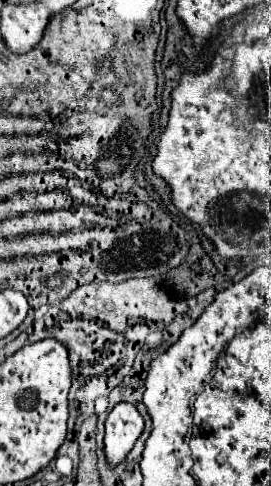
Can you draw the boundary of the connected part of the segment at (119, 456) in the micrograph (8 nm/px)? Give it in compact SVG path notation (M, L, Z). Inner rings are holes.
M118 402L106 418L104 446L108 464L112 466L120 464L134 446L136 438L142 434L142 430L144 430L144 418L138 412L138 408L130 402Z

